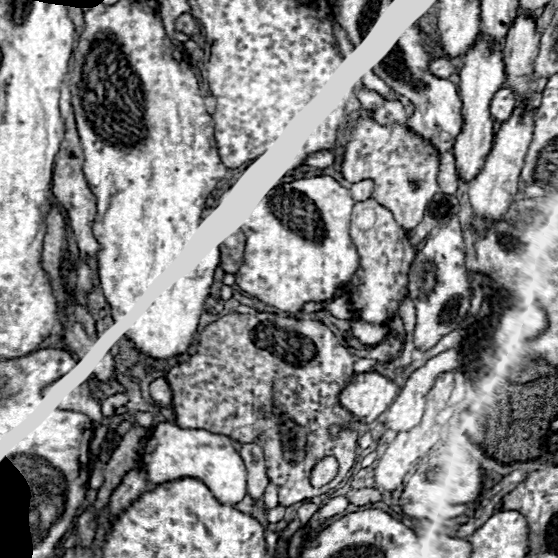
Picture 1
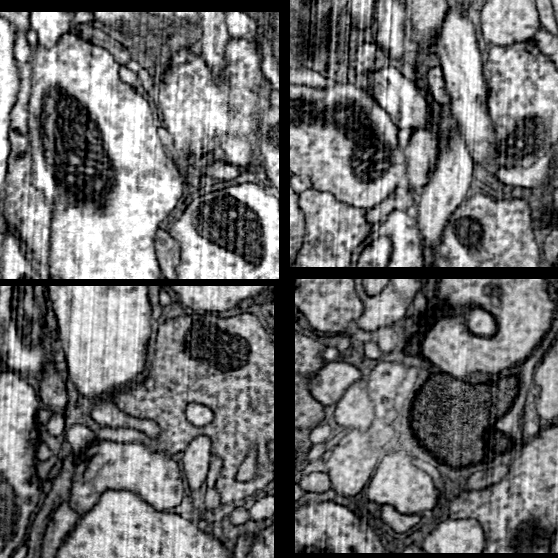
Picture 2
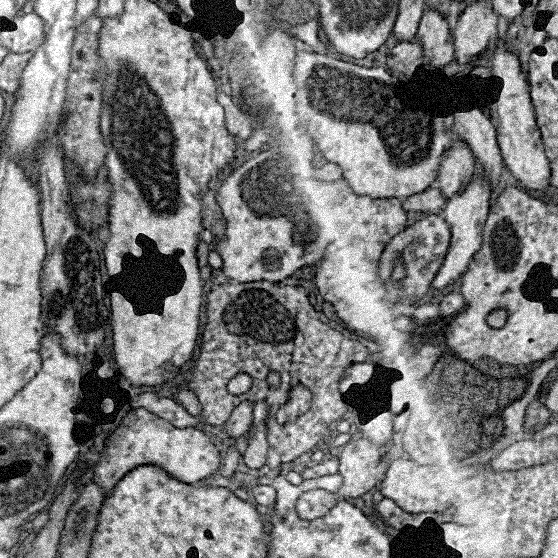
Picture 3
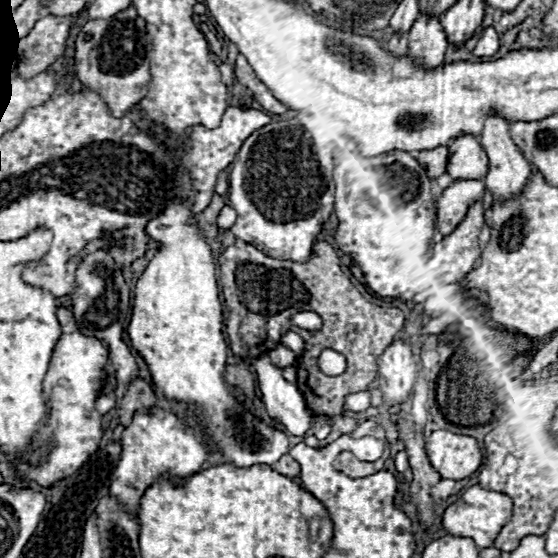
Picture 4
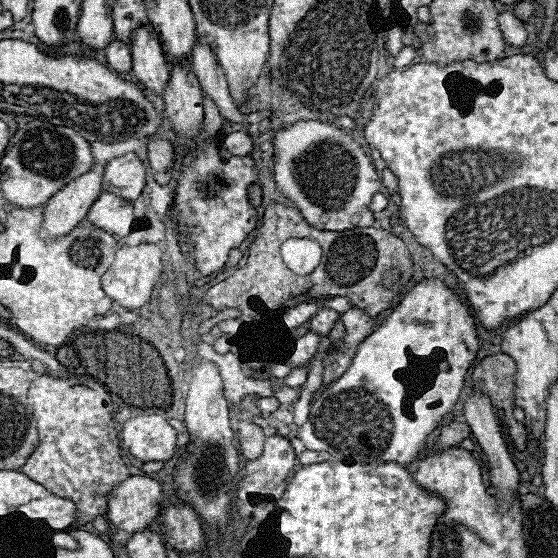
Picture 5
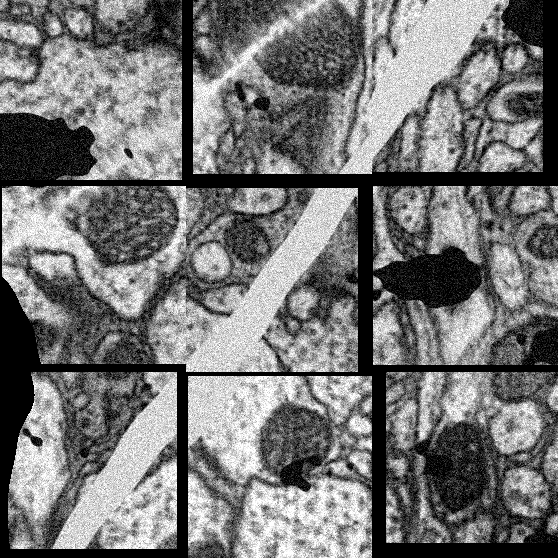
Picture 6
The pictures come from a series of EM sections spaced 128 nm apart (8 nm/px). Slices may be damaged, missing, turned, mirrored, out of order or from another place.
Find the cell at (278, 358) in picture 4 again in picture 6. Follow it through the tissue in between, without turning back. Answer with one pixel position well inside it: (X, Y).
(303, 304)

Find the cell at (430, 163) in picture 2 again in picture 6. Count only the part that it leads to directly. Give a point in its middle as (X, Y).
(497, 162)

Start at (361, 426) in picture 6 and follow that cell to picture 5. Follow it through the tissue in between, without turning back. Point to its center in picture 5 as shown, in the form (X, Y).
(286, 397)

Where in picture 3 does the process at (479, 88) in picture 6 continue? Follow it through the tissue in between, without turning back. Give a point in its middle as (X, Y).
(476, 31)

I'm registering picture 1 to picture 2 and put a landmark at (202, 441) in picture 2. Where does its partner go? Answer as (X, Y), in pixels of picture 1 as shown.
(268, 438)

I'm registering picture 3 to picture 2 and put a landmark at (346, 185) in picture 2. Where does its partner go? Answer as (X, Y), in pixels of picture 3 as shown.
(380, 173)

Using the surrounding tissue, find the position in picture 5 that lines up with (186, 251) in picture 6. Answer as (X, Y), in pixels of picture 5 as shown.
(415, 265)

